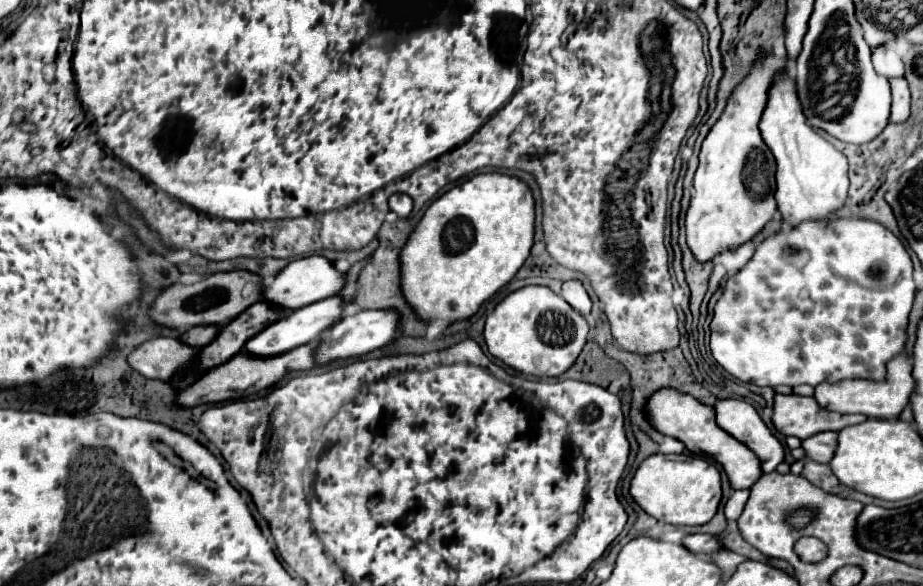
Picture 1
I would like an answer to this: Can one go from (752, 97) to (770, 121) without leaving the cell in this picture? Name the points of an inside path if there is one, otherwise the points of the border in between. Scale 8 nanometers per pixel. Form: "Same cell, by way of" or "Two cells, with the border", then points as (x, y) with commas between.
Two cells, with the border (769, 149), (765, 142), (763, 142), (763, 137), (759, 130), (759, 122), (763, 115), (765, 104), (767, 104), (769, 88), (774, 80)

